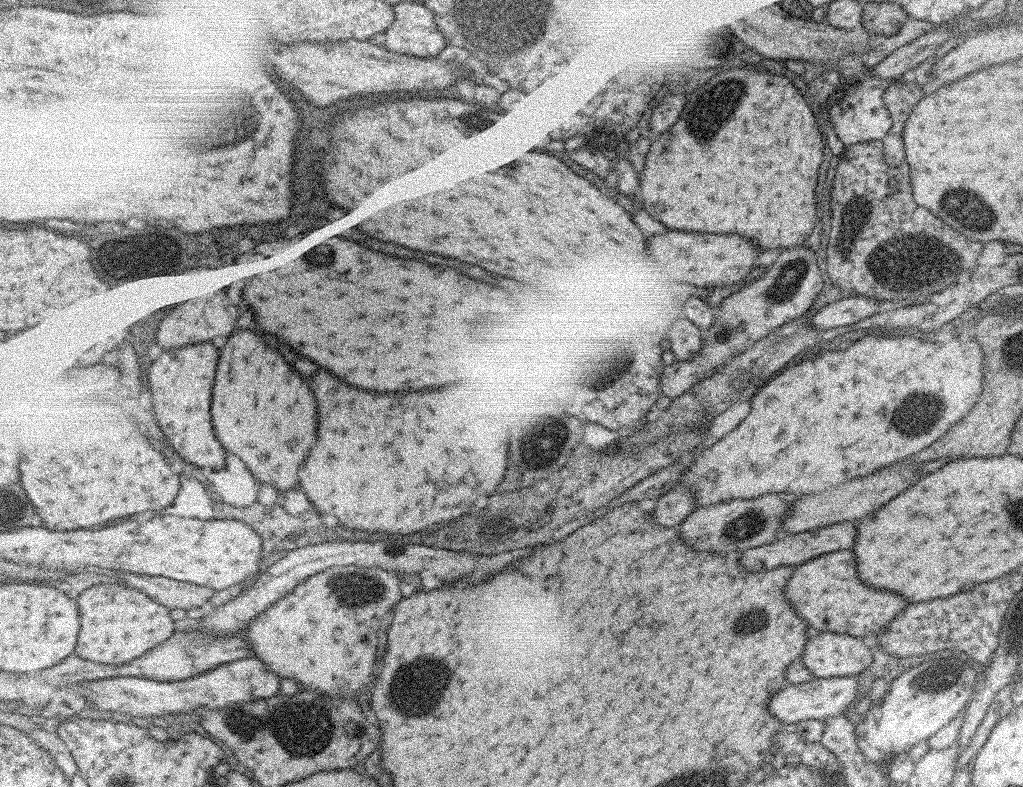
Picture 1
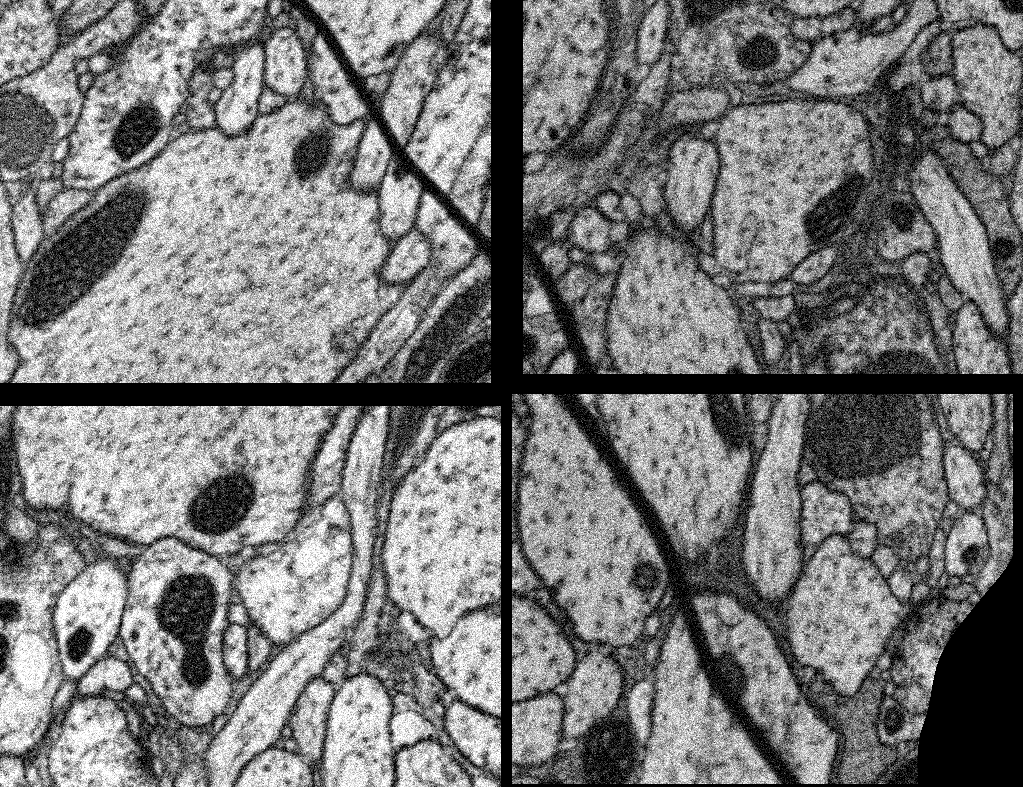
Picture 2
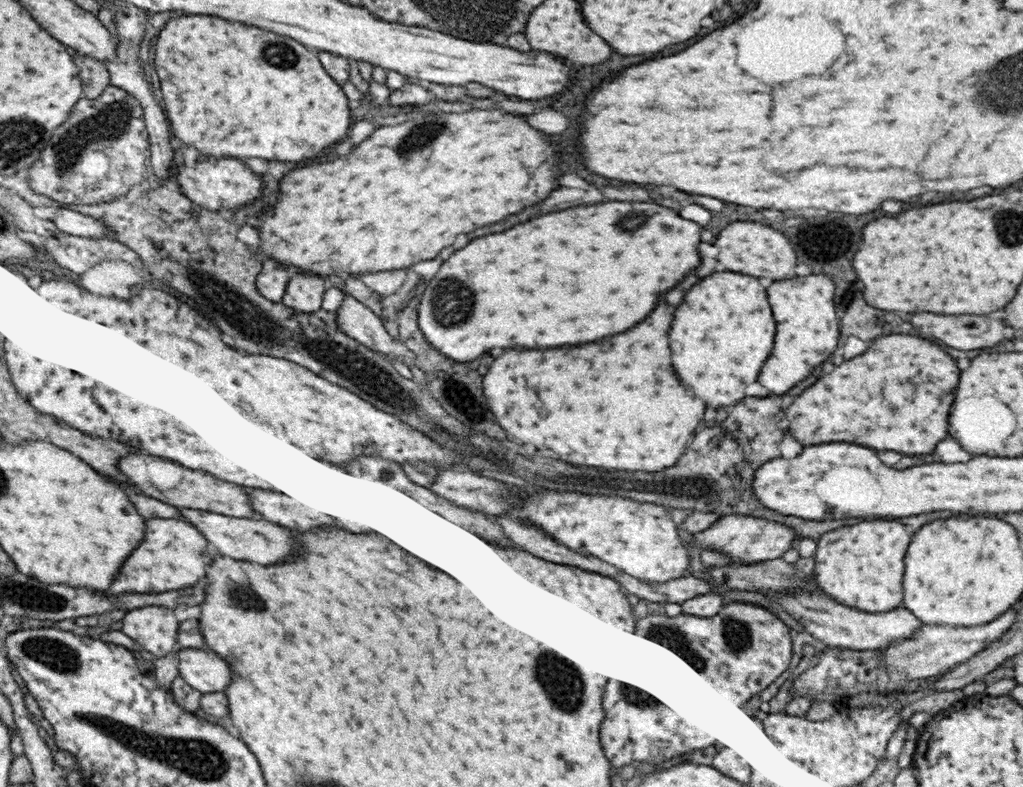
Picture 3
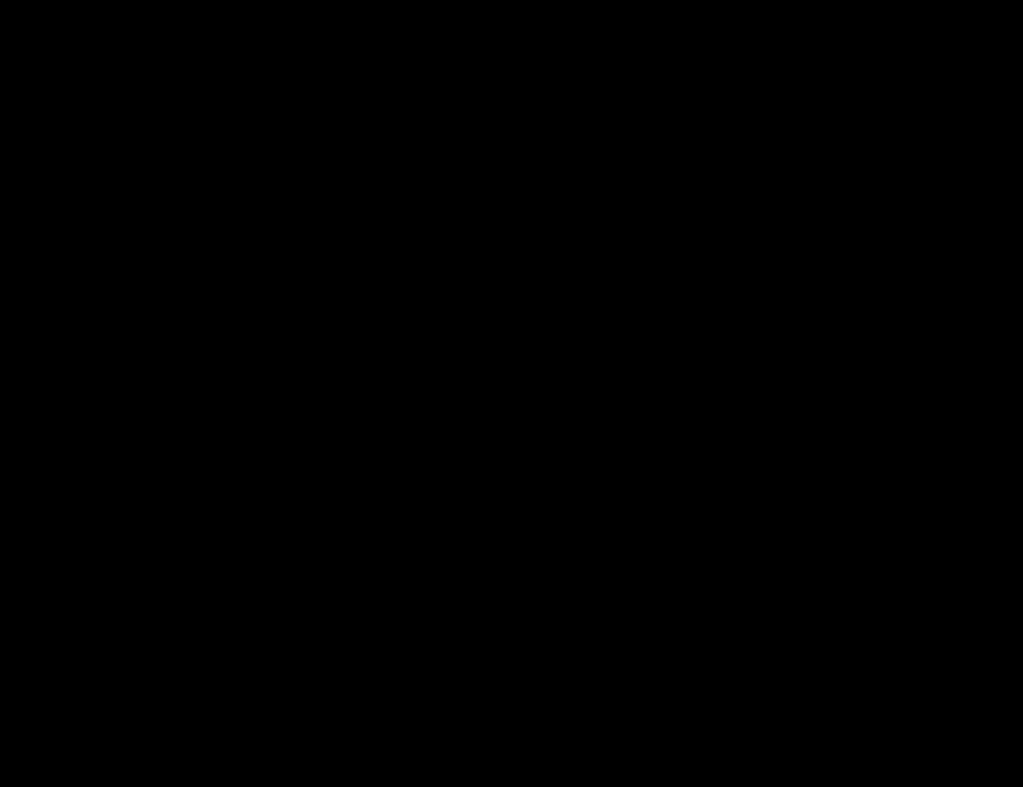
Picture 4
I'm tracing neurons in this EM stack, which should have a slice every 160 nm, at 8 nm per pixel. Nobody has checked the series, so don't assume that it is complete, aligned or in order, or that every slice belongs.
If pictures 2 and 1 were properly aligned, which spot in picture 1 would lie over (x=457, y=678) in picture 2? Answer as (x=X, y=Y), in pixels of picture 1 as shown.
(x=241, y=451)

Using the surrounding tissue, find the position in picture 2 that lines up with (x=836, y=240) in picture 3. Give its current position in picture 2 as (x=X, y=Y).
(x=607, y=772)

